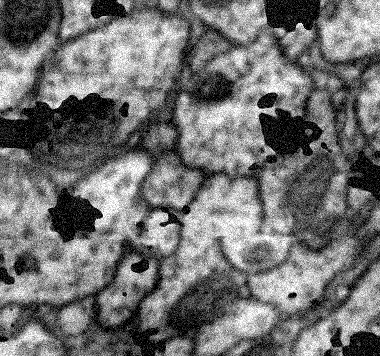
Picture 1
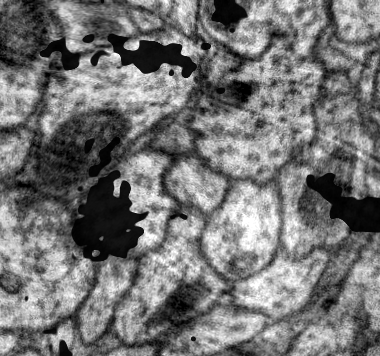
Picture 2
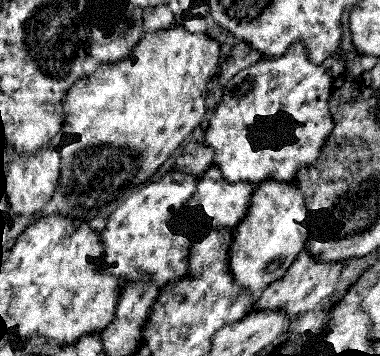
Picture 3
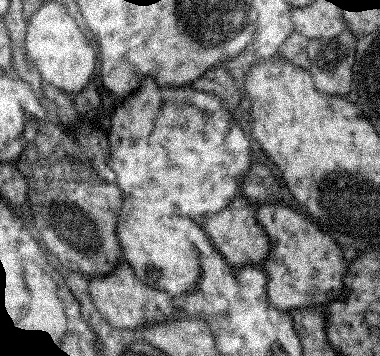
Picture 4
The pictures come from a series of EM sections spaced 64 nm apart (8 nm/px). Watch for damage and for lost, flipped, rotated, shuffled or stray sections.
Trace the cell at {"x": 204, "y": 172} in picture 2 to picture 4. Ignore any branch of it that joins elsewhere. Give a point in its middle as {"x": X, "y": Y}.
{"x": 236, "y": 234}

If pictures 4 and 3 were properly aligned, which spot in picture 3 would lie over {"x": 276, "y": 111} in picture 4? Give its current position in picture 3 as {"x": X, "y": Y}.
{"x": 176, "y": 94}

